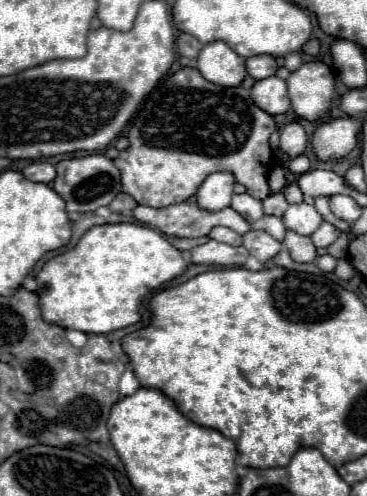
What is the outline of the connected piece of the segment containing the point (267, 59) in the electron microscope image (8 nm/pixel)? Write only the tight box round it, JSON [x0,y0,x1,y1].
[247,55,277,81]

